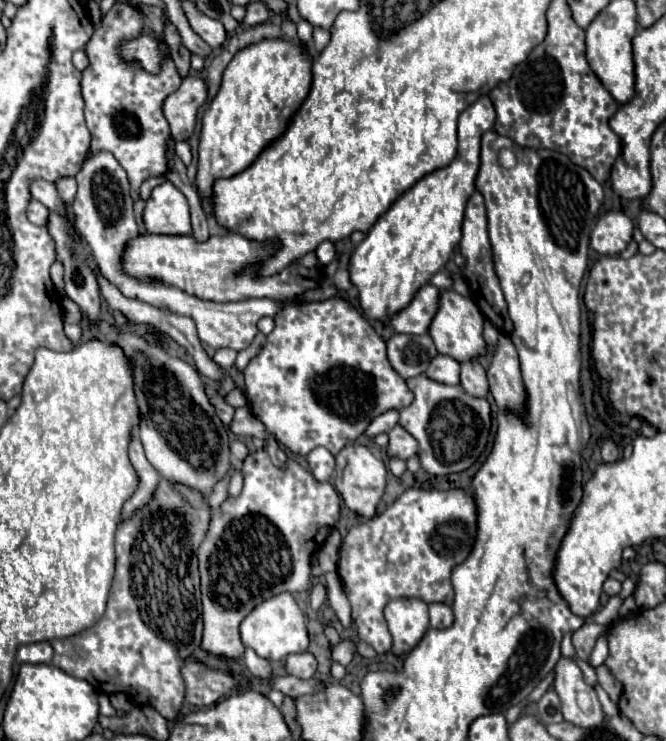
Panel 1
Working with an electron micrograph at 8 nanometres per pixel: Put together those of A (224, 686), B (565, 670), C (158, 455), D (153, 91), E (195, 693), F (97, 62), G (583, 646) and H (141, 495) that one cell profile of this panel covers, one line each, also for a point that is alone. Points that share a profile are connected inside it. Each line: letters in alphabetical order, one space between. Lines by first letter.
A E
B
C
D F
G
H

